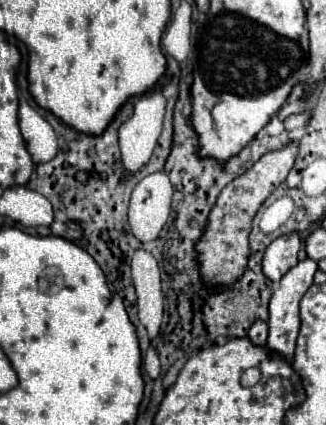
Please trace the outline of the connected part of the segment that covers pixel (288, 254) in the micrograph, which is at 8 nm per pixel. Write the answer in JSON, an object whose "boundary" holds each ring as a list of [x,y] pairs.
{"boundary":[[[287,233],[277,237],[263,255],[263,273],[273,283],[279,281],[293,265],[297,265],[297,253],[301,247],[299,233]]]}

